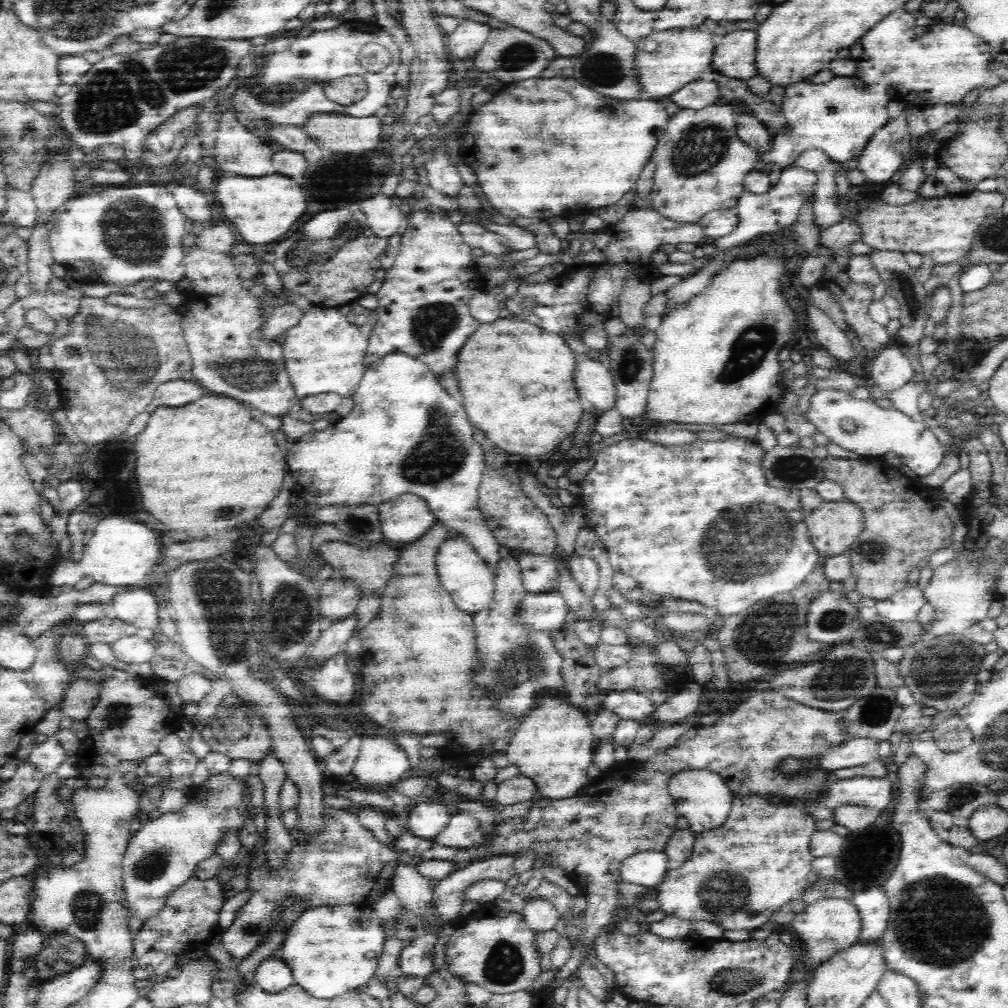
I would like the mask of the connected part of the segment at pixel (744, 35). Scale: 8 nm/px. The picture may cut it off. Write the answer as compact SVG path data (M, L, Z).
M732 30L717 40L711 66L730 78L748 80L758 72L754 70L757 31Z

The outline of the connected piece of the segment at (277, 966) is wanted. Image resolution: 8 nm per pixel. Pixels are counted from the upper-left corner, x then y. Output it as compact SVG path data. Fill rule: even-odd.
M280 955L264 958L258 968L252 974L254 983L262 990L270 993L280 992L290 987L292 972L288 964L280 958Z

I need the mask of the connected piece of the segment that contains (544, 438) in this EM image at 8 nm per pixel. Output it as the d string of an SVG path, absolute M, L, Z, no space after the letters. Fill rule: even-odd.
M506 317L499 318L492 324L482 324L460 350L456 366L456 378L472 426L482 430L490 443L506 452L538 457L548 452L556 452L558 444L576 432L585 411L580 406L580 398L574 386L576 362L578 360L574 360L574 352L562 342L560 336L546 334L522 319ZM528 384L542 384L544 390L538 394L526 394L522 390Z

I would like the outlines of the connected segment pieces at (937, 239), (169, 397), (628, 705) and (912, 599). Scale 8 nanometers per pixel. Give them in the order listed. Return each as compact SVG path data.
M974 190L971 193L947 195L944 197L926 198L920 194L914 202L904 206L890 206L876 194L866 203L866 209L861 210L856 218L860 228L861 241L870 245L872 250L888 250L902 252L904 255L912 252L922 257L930 257L937 265L948 265L956 262L972 250L974 238L985 218L998 213L1005 201L1004 194L997 191L982 192Z
M171 380L156 389L152 408L156 410L158 406L184 406L202 398L205 394L208 392L196 381Z
M609 691L603 695L601 709L613 711L622 718L634 718L642 722L654 716L658 707L642 694L634 691Z
M916 584L913 587L904 586L890 598L878 601L878 614L894 622L914 622L917 620L918 612L926 609L928 605L922 594L923 591L920 591Z

